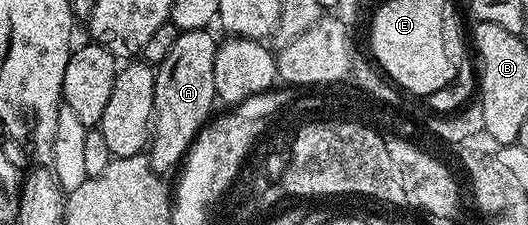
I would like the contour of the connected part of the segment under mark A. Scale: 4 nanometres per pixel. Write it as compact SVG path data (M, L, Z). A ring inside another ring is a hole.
M209 28L179 32L176 43L172 43L172 51L168 51L168 55L164 55L164 59L156 67L154 116L152 118L152 136L148 141L148 156L151 167L163 175L169 174L169 169L177 170L181 166L187 151L190 150L191 143L194 142L194 136L206 126L207 121L215 112L214 60L220 41L219 38L214 38L210 32Z

